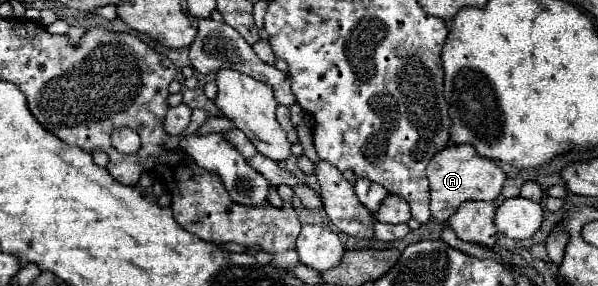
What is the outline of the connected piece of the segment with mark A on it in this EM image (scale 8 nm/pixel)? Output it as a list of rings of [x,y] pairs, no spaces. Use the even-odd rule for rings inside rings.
[[[451,144],[443,148],[427,164],[429,194],[431,194],[431,218],[437,222],[449,220],[449,216],[465,200],[495,200],[507,180],[507,174],[491,158],[479,156],[469,144]]]

